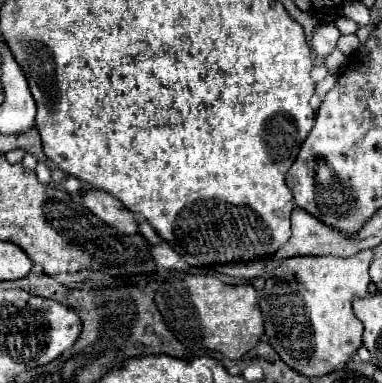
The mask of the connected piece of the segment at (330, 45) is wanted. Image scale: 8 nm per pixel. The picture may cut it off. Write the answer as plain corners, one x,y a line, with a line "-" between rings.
328,22
324,24
322,28
318,28
314,32
314,38
312,38
312,46
314,46
314,52
322,58
326,58
334,48
336,48
336,42
340,38
340,32
336,28
334,22

